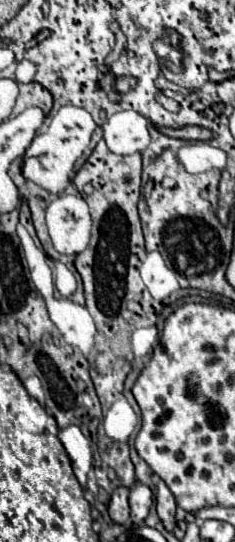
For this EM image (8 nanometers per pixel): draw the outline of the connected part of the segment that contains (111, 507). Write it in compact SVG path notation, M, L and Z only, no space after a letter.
M118 488L110 502L108 502L108 512L110 512L110 518L116 522L116 524L122 524L126 526L128 520L130 520L130 506L128 506L128 488Z

